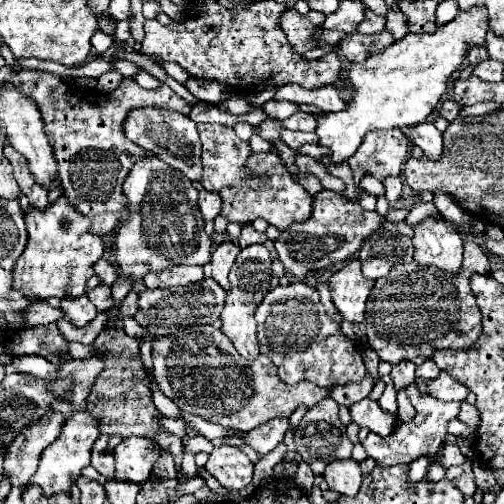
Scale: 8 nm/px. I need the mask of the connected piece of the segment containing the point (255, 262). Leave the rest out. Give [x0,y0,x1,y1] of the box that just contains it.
[221,245,273,361]

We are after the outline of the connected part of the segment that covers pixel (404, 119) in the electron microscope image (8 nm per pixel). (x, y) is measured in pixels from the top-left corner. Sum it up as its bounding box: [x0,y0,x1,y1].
[315,7,485,165]

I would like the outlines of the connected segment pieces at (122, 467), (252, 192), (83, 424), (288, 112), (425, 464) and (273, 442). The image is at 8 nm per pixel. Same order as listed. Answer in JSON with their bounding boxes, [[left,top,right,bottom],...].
[[115,437,159,483],[219,153,313,231],[31,411,99,497],[263,99,299,119],[409,455,431,481],[247,419,291,455]]

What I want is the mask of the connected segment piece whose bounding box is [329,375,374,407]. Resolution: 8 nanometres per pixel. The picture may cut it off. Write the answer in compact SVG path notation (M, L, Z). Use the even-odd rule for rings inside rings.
M367 375L360 383L347 383L331 387L329 397L333 401L337 401L340 406L350 407L366 398L373 386L373 379Z

